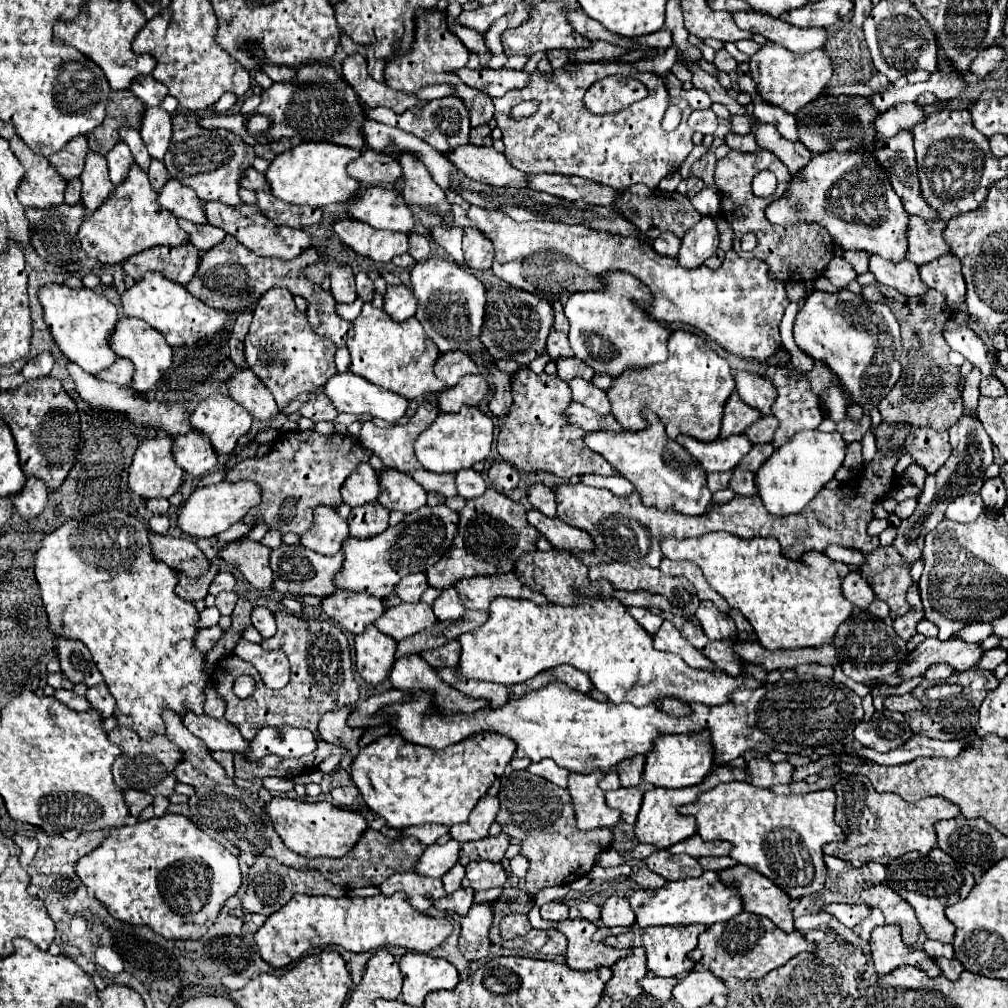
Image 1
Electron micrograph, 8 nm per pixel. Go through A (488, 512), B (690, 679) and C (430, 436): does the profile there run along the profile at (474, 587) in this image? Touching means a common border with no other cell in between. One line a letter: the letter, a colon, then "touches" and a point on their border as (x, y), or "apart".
A: touches (483, 575)
B: touches (517, 598)
C: apart

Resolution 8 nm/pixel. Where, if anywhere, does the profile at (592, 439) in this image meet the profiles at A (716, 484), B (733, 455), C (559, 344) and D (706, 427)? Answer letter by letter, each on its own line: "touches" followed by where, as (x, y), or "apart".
A: touches (706, 483)
B: touches (690, 456)
C: apart
D: touches (646, 425)

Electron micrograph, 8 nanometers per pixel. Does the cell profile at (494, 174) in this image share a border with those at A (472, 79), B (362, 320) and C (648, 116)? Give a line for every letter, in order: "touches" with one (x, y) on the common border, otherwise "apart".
A: apart
B: apart
C: touches (513, 165)

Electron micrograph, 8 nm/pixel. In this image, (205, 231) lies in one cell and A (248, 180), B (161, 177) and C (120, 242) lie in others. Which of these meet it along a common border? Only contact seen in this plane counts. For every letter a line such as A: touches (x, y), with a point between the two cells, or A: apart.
A: apart
B: apart
C: touches (184, 230)

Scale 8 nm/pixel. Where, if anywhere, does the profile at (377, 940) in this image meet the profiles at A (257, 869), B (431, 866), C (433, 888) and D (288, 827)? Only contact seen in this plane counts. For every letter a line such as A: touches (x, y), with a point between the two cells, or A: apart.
A: touches (304, 894)
B: apart
C: touches (407, 900)
D: apart

